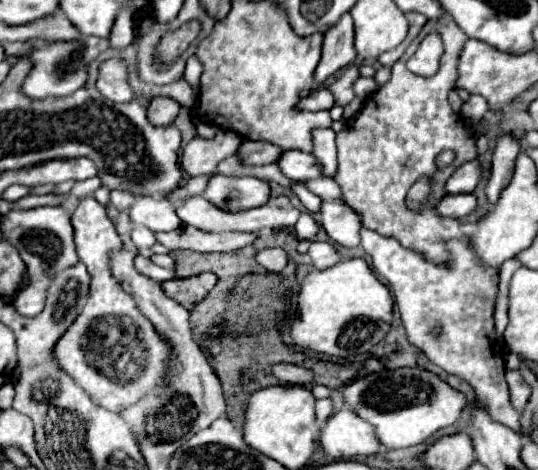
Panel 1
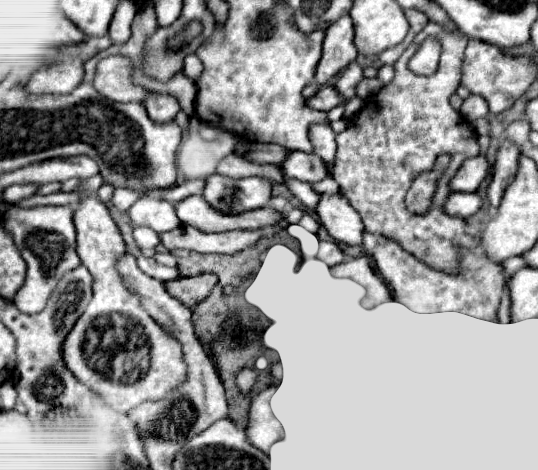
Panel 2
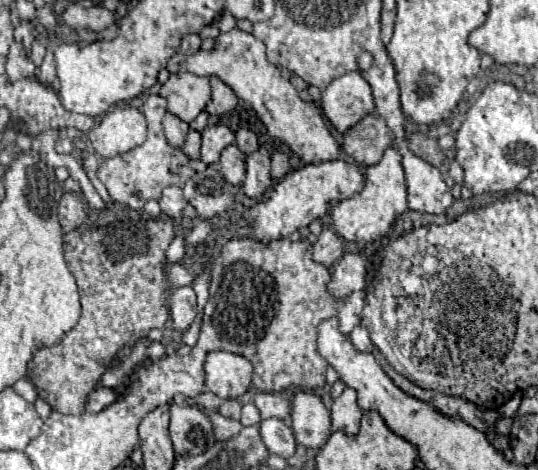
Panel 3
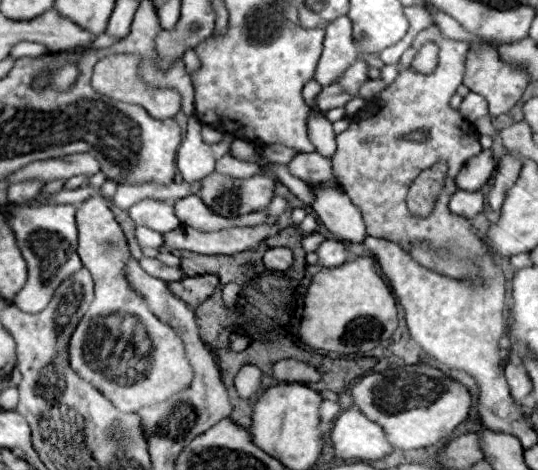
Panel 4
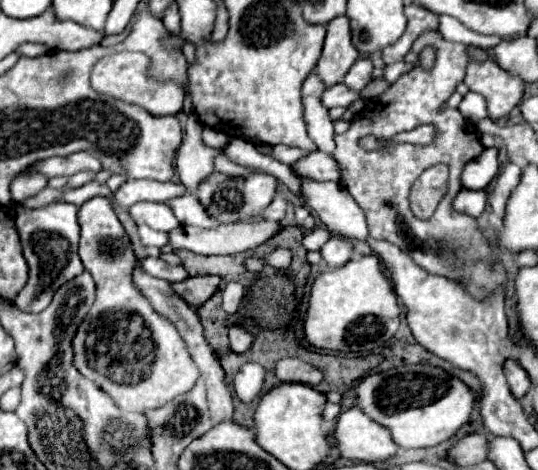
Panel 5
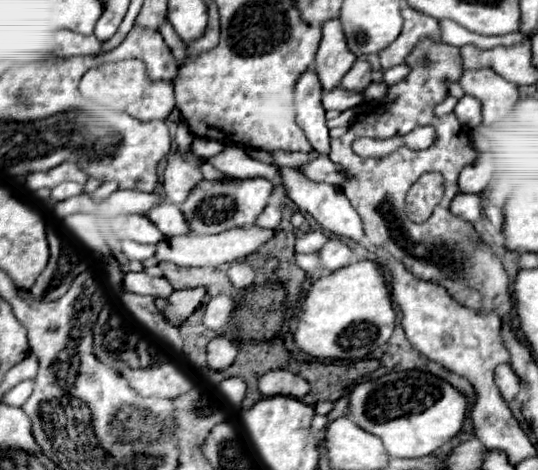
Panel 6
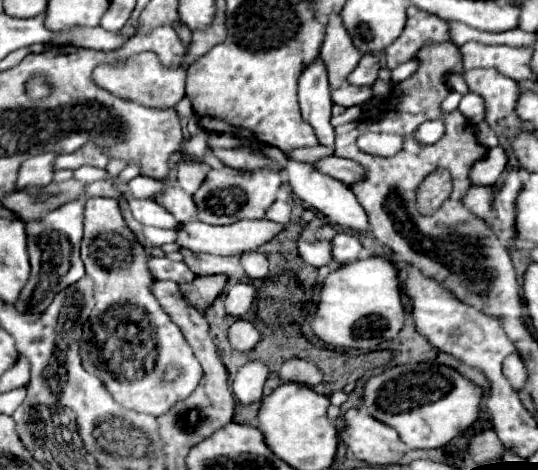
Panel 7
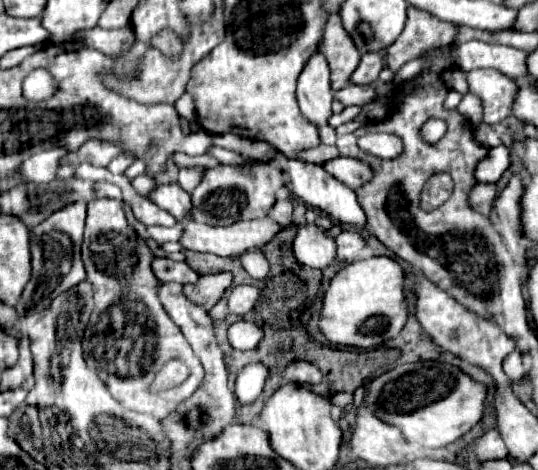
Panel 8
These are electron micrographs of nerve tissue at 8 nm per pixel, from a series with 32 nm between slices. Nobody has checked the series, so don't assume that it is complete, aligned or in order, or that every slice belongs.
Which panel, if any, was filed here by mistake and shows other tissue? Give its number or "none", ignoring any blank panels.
3

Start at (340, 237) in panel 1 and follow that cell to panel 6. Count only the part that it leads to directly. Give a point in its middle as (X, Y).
(337, 217)

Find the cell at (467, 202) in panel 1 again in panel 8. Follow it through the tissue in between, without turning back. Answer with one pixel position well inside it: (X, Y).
(482, 199)

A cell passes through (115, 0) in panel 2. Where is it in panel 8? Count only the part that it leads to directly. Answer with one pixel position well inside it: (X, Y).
(75, 4)

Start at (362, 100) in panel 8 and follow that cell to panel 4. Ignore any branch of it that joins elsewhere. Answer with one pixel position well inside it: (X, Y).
(332, 97)

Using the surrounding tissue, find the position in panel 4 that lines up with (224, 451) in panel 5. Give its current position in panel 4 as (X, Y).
(224, 451)

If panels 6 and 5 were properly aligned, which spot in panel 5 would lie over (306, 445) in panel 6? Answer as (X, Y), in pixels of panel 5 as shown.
(322, 433)

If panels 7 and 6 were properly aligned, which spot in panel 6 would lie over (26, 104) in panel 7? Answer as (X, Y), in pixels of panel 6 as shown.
(10, 116)

